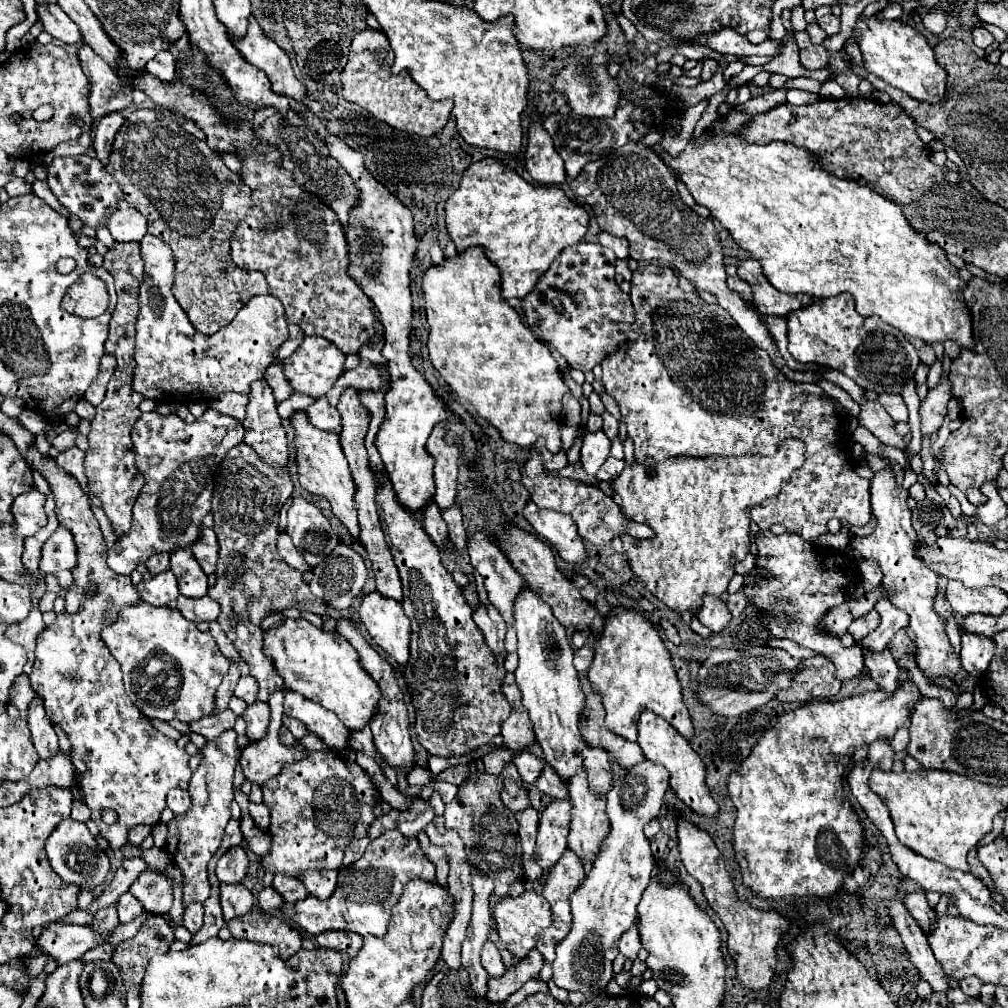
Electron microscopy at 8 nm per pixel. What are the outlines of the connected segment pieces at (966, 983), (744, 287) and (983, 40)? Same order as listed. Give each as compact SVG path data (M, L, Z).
M967 977L967 979L961 979L959 981L959 985L961 985L961 991L965 993L965 995L969 995L969 997L979 997L979 991L981 991L981 981L979 979L975 979L975 977Z
M729 277L729 279L727 279L727 285L729 285L729 289L739 291L745 299L751 299L751 287L749 287L743 279L739 279L739 277Z
M975 27L971 35L973 35L973 43L975 43L979 49L987 49L987 47L993 43L993 35L991 35L985 27Z

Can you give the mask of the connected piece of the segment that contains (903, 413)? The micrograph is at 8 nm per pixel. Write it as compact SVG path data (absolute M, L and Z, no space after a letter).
M881 394L878 396L878 401L885 407L885 410L895 422L908 421L908 410L901 395Z

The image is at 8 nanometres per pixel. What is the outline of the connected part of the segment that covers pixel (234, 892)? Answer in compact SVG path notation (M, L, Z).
M221 885L221 909L225 921L249 913L253 909L251 891L245 885Z

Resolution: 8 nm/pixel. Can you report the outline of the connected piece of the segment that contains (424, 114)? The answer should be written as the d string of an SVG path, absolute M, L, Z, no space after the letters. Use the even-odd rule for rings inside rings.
M375 29L359 31L351 41L349 61L341 71L343 97L351 103L361 105L375 119L391 125L393 129L415 133L421 137L431 137L431 135L439 133L445 127L445 123L449 121L453 103L449 99L431 101L427 97L427 93L411 79L411 75L407 71L393 75L391 73L393 59L395 57L391 55L387 37L381 31L375 31Z

